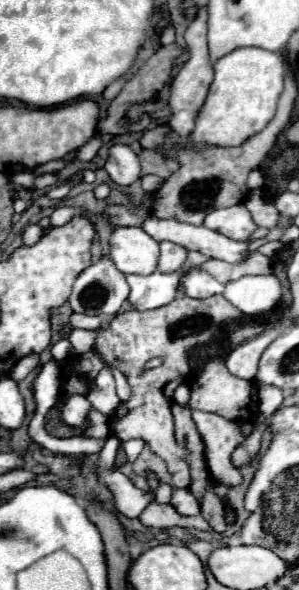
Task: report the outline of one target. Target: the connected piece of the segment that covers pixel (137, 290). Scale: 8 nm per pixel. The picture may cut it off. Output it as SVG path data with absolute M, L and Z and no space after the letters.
M154 271L150 275L126 275L126 281L130 285L128 301L132 307L136 311L148 311L176 299L180 273Z

